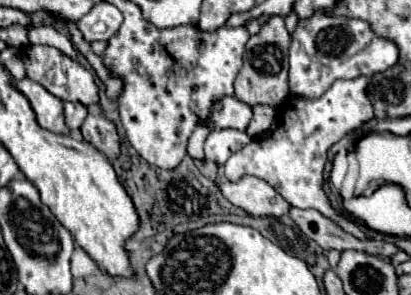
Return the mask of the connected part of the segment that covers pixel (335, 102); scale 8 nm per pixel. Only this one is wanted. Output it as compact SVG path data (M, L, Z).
M357 77L351 81L339 79L319 99L301 99L293 95L287 97L285 103L277 107L277 111L283 113L281 119L277 119L263 137L259 135L251 139L247 147L229 157L229 161L225 163L227 179L239 181L243 175L255 175L267 181L293 207L317 209L349 235L355 235L357 239L367 239L367 235L355 223L333 209L327 193L323 191L323 171L331 145L375 117L371 101L367 99L367 83L369 77Z

